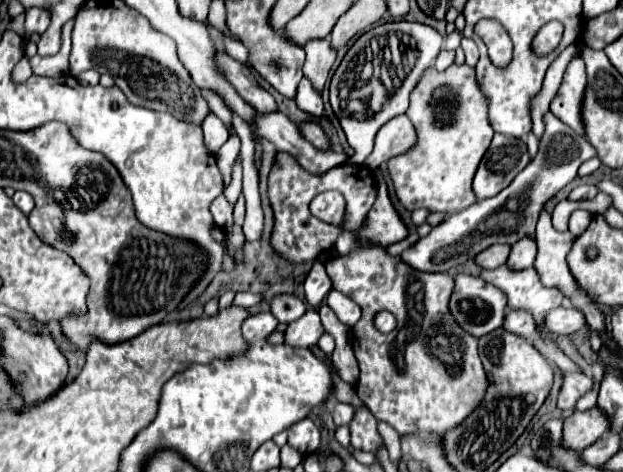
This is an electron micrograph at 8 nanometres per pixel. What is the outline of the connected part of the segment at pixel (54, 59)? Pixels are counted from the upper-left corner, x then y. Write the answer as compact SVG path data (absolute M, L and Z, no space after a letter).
M75 17L66 22L62 28L62 49L54 56L42 57L38 54L30 59L33 74L46 77L60 77L69 71L69 55L71 51L71 32Z

